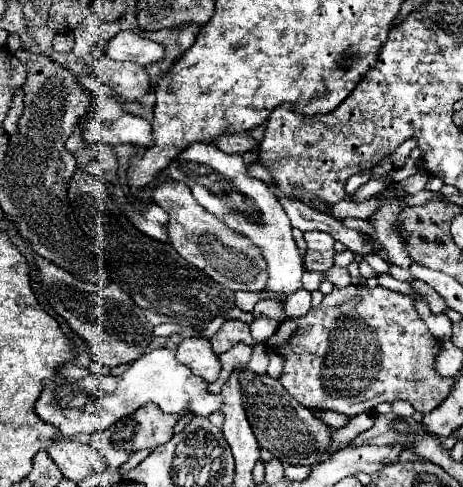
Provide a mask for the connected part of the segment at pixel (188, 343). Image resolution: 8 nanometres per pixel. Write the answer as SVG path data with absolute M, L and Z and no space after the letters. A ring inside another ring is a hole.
M199 337L185 339L177 347L177 359L207 383L213 383L219 377L221 363L219 357L213 353L209 339L199 339Z

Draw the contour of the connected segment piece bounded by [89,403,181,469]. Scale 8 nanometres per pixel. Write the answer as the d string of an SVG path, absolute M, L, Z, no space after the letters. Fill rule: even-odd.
M151 403L143 405L141 409L137 409L133 415L129 415L127 419L121 419L119 423L111 425L105 431L93 433L89 445L101 453L111 469L117 469L121 463L127 461L127 457L139 449L155 449L163 443L167 443L173 435L173 425L181 419L181 415L165 415L163 411L159 411L159 407L153 407Z

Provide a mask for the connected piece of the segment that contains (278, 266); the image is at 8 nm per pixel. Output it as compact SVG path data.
M195 143L179 153L179 157L167 167L167 173L175 181L185 181L191 189L193 197L215 217L219 217L227 227L235 229L237 233L251 239L261 251L267 261L269 281L265 291L273 291L277 295L289 297L293 291L301 289L301 275L303 275L303 259L291 235L291 223L283 207L271 191L267 191L265 183L253 179L241 157L227 155L219 151L215 145Z

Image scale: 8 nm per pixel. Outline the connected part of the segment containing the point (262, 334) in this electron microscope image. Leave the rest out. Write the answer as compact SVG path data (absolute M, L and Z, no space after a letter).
M259 315L259 317L255 317L253 323L251 323L251 335L253 335L259 343L263 343L267 337L271 337L271 335L277 331L277 327L279 327L277 321L273 321L273 319L265 317L265 315Z

